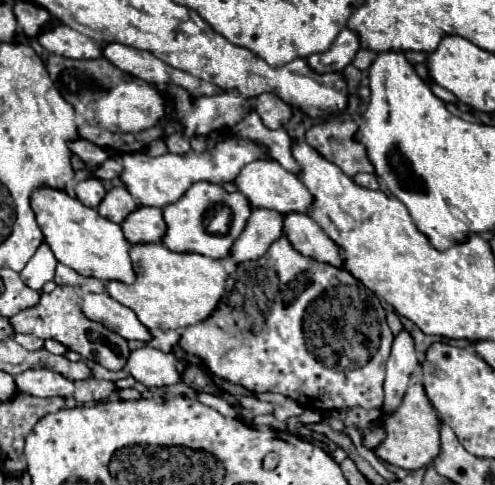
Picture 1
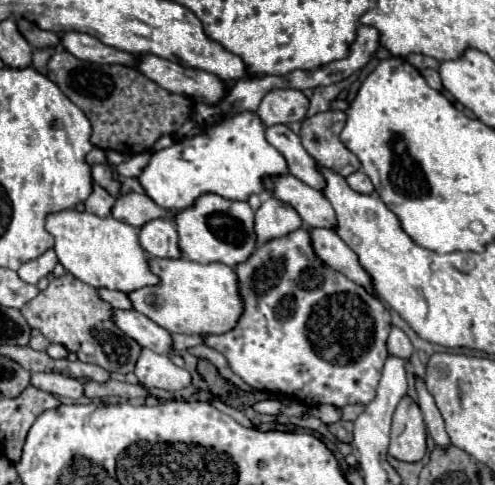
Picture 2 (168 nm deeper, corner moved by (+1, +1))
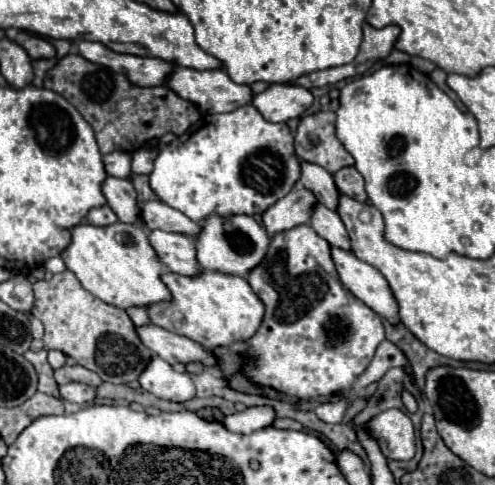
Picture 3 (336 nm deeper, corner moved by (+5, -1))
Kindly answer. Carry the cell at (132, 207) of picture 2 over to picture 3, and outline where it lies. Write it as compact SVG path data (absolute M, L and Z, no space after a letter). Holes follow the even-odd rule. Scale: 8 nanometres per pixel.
M159 199L145 201L141 205L139 217L141 217L141 225L147 231L163 229L163 231L173 231L173 233L183 233L183 235L195 237L195 229L199 229L199 223L191 221L187 215L183 215L181 211L165 205Z

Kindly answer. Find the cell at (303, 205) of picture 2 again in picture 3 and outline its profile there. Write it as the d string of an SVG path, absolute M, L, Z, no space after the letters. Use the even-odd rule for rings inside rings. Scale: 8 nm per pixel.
M315 203L309 225L315 229L317 235L321 235L331 245L349 251L349 235L347 235L347 229L345 229L341 217L335 211L327 209L321 203Z

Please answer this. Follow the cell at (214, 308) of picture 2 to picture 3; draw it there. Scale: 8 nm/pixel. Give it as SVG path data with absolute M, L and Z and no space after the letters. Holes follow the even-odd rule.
M201 271L193 277L165 273L161 275L161 281L171 291L171 299L147 305L147 315L151 323L171 333L183 335L203 345L205 349L249 339L261 325L263 303L259 301L259 297L253 293L253 289L243 277L227 275L219 271Z

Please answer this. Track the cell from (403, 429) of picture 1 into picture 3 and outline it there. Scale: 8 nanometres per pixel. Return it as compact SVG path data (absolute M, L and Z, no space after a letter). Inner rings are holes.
M387 409L375 415L365 427L379 441L387 459L409 461L415 455L415 427L407 413L401 409Z

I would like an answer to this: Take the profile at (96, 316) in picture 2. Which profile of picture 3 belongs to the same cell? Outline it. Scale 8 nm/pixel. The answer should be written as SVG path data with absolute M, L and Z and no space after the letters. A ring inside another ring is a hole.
M71 271L55 273L49 281L37 281L33 289L35 303L31 315L45 327L45 349L57 349L73 357L79 365L95 371L109 383L129 383L139 377L153 353L135 337L135 325L123 309L107 305L87 293Z

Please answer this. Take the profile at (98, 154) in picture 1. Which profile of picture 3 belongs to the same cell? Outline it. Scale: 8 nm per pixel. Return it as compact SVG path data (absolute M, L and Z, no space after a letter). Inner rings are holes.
M107 177L101 185L103 195L107 199L107 205L111 205L113 213L123 223L139 223L139 205L137 205L137 193L127 179L119 177Z

